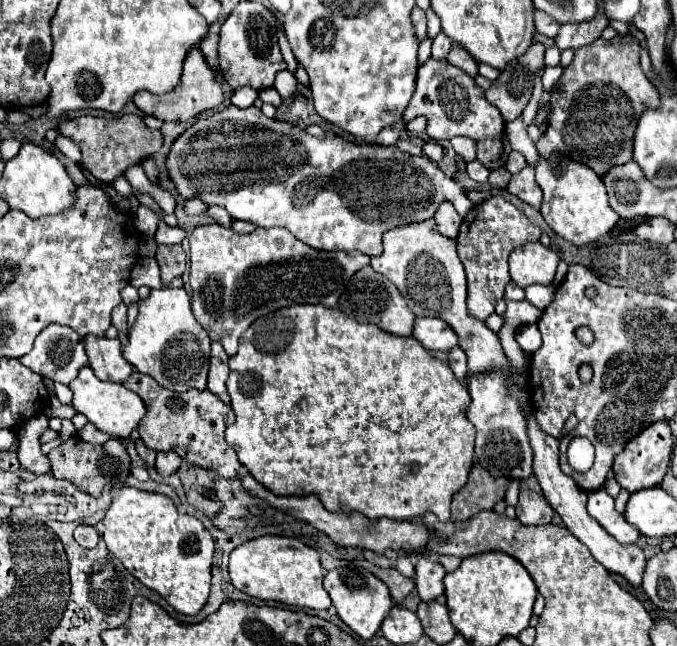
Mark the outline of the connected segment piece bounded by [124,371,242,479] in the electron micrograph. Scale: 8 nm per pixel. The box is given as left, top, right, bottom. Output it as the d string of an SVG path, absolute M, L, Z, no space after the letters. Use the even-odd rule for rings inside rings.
M134 371L130 379L126 379L124 387L138 393L146 405L146 415L138 423L138 433L148 449L152 451L170 449L176 451L180 457L186 457L186 461L202 469L212 469L226 479L238 477L242 465L236 459L236 451L224 441L224 429L230 423L234 423L232 407L224 405L208 389L204 391L190 389L184 393L172 393L160 387L150 375L142 375L138 371Z

